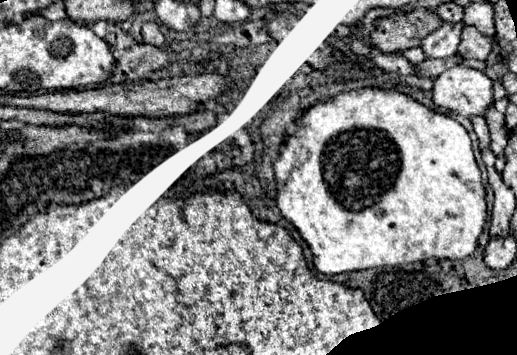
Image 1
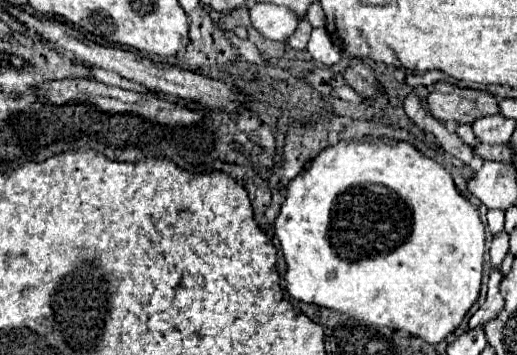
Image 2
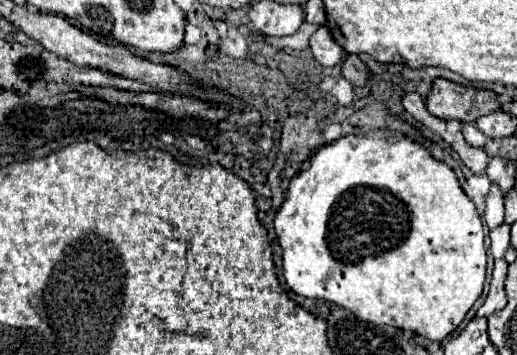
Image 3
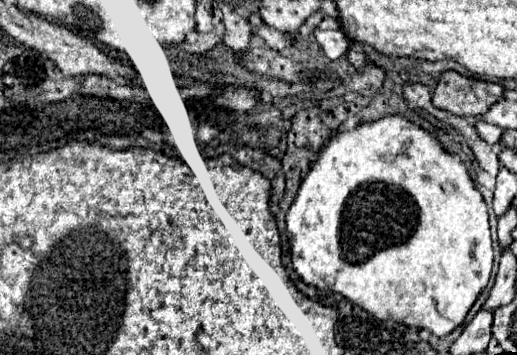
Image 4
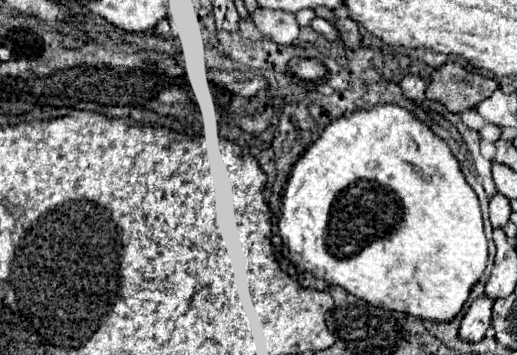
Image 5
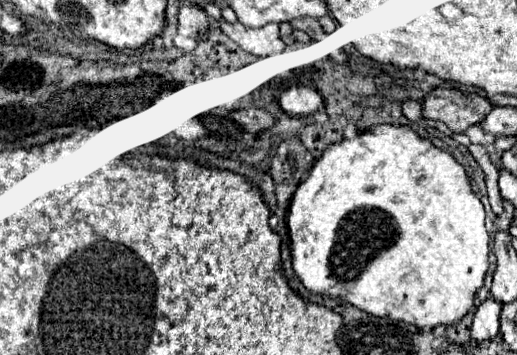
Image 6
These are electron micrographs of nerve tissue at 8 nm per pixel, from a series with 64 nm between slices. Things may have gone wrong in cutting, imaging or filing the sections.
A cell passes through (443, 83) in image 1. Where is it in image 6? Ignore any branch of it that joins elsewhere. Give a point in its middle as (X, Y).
(515, 160)

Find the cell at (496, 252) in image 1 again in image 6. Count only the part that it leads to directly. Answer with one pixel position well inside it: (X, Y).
(487, 322)

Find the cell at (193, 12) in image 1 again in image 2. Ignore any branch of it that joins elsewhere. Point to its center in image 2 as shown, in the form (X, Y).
(276, 23)

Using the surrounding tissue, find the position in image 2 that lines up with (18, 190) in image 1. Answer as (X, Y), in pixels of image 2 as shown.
(56, 132)

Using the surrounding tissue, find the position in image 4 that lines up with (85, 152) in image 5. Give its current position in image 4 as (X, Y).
(91, 176)

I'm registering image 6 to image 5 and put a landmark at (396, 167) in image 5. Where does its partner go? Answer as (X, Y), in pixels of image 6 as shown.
(396, 188)

